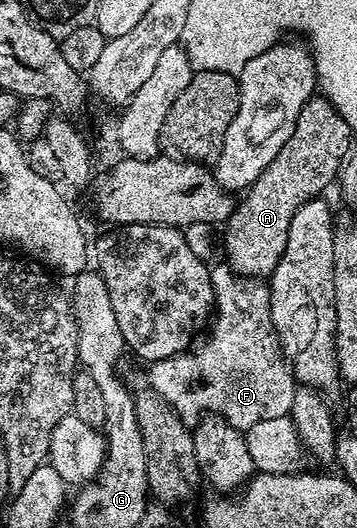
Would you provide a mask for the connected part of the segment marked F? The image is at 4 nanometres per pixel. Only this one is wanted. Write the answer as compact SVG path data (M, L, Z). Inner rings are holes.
M224 262L211 269L211 276L216 293L214 319L210 324L212 337L201 348L196 346L153 363L148 368L147 383L185 422L191 421L191 416L217 415L236 429L247 432L258 422L289 415L298 381L292 375L292 366L288 363L280 344L280 335L274 326L269 285L260 278L240 276Z

